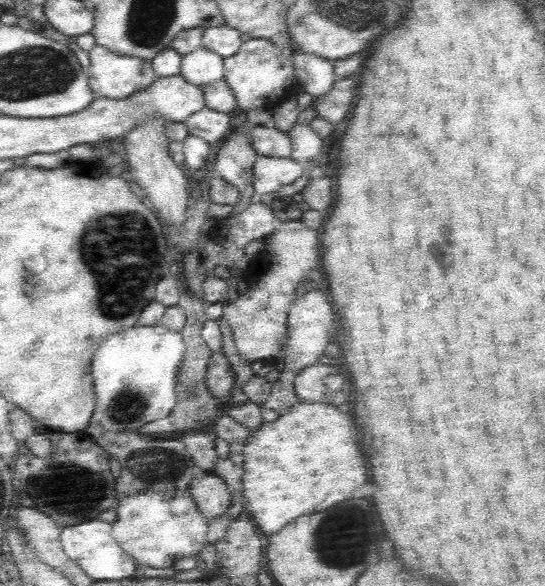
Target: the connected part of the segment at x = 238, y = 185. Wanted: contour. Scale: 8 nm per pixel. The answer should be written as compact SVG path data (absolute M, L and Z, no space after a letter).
M249 122L241 126L237 132L233 132L221 146L214 164L217 174L239 192L240 200L232 213L235 215L249 207L250 199L255 194L252 170L258 154L249 139L249 126L253 125Z

